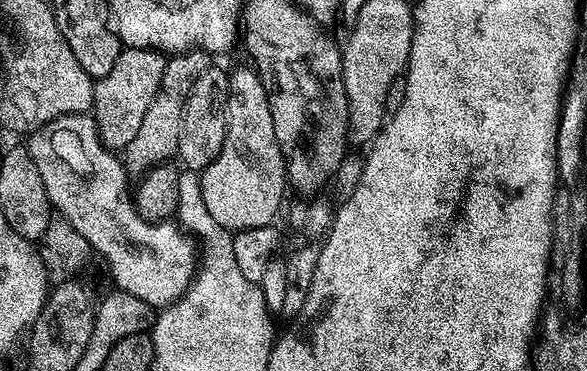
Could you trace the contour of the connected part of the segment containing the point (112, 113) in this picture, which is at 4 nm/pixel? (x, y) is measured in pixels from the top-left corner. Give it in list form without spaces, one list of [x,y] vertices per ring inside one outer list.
[[[124,47],[113,70],[95,80],[93,115],[99,131],[99,141],[112,150],[126,150],[133,134],[141,127],[145,110],[159,89],[161,74],[168,57],[153,48]]]

